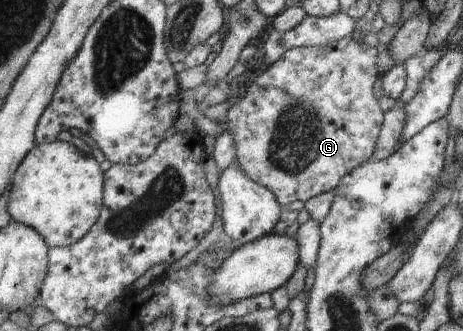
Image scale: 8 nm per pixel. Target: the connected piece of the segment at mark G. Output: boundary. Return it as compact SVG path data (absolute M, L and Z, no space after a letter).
M350 36L339 39L338 41L331 41L324 45L287 49L279 60L276 60L263 72L259 72L255 80L252 80L245 96L240 97L235 104L229 107L226 130L233 135L237 164L249 178L253 179L253 182L268 188L280 206L285 207L287 204L295 202L295 200L305 202L311 197L333 191L343 175L371 161L384 120L384 113L378 104L377 98L373 94L373 86L379 77L377 61L380 58L381 56L375 47L359 44L359 42L351 40Z

